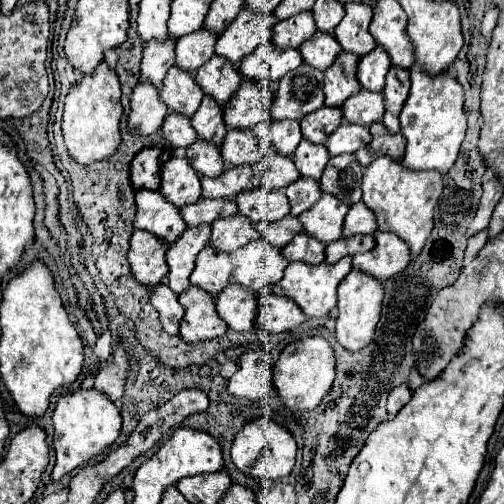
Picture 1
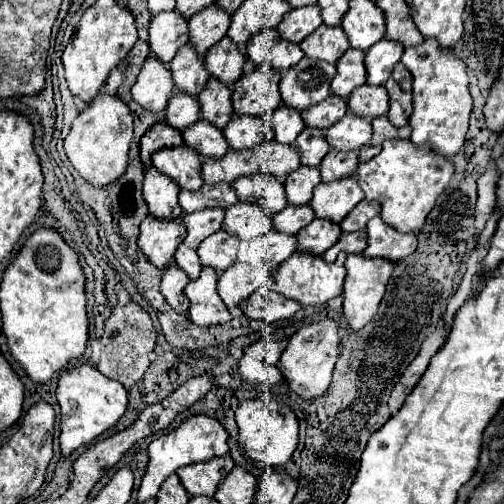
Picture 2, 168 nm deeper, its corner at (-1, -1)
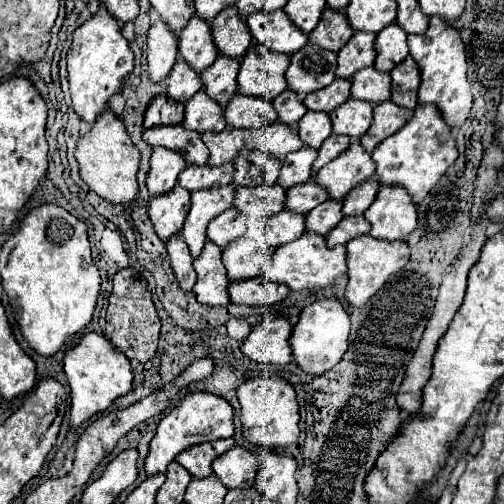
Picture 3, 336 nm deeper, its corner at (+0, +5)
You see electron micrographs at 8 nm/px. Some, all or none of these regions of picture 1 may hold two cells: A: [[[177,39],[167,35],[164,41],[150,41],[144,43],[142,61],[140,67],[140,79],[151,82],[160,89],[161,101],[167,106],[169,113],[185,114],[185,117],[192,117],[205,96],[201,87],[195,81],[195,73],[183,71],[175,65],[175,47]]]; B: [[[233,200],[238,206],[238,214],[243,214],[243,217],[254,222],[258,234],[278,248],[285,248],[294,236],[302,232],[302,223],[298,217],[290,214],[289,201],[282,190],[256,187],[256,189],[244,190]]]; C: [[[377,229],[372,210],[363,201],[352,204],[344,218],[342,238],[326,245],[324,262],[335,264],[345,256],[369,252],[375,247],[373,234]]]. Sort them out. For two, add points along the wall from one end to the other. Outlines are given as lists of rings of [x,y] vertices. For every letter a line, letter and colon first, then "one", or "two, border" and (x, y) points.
A: two, border (174, 65), (164, 75), (161, 88)
B: two, border (289, 213), (276, 220), (264, 220), (254, 223)
C: two, border (372, 235), (357, 233), (342, 238)

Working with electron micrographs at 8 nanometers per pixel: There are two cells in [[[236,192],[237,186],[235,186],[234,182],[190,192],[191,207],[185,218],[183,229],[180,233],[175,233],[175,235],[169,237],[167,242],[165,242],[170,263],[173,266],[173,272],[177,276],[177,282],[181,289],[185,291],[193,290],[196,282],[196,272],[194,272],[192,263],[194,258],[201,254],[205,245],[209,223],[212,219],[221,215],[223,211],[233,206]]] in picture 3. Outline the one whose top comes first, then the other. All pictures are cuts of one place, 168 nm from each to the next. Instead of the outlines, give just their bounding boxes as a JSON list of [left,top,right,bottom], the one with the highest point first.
[[180,182,236,257],[165,233,196,291]]

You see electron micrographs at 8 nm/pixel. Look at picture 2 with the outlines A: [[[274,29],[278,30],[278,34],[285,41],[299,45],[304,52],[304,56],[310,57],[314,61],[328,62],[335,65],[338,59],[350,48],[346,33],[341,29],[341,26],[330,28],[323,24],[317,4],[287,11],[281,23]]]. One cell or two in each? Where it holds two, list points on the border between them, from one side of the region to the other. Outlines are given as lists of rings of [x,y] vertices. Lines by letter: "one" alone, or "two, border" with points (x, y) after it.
A: two, border (323, 24), (310, 34), (298, 44)

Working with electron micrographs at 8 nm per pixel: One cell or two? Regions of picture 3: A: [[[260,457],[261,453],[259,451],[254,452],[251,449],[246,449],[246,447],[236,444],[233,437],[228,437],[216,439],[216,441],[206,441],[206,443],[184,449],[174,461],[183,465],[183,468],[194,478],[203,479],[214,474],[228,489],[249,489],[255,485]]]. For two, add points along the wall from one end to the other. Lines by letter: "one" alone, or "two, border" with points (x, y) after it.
A: two, border (235, 444), (212, 462), (211, 470), (213, 473)

